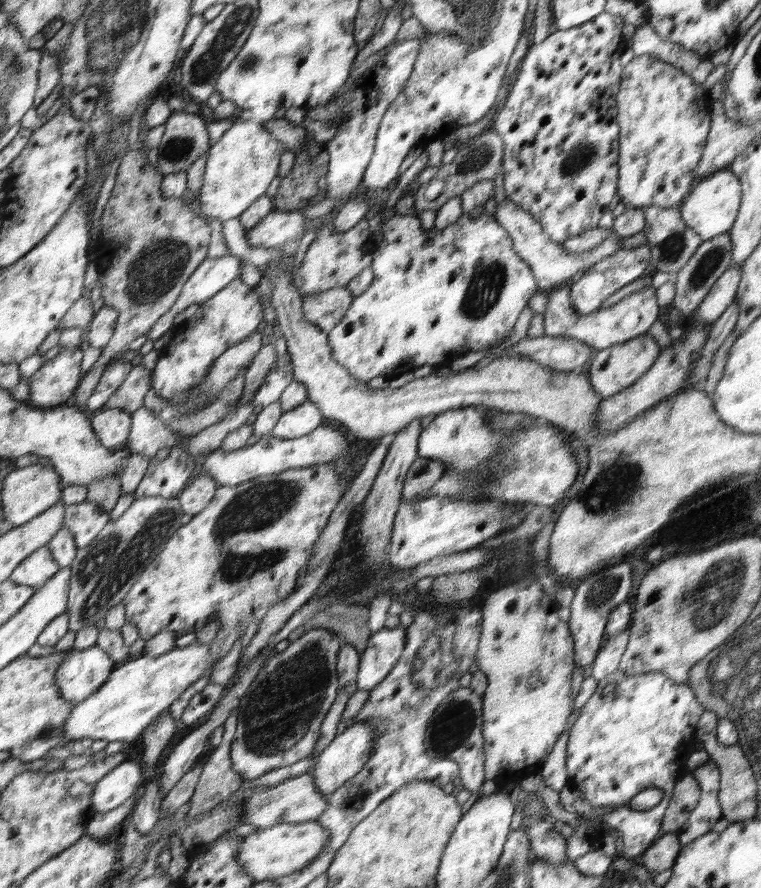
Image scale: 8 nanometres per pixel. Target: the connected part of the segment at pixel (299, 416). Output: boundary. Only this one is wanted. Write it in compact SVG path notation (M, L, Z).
M306 401L288 412L283 412L270 434L279 439L299 439L322 426L322 417L324 416L319 405Z

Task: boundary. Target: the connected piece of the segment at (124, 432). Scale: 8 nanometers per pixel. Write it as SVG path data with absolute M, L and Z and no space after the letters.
M101 408L92 412L95 431L100 441L110 449L125 449L129 447L133 429L133 413L122 408Z

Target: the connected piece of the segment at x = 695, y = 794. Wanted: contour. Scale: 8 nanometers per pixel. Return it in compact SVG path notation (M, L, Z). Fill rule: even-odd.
M686 771L675 787L675 794L671 796L666 818L663 822L665 833L677 831L699 802L700 787L694 779L694 772Z

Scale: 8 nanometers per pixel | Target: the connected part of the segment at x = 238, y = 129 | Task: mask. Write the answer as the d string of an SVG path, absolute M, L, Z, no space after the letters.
M254 120L238 122L209 152L206 180L202 188L202 210L208 217L226 222L241 217L264 195L278 172L280 150L270 129L262 128Z

